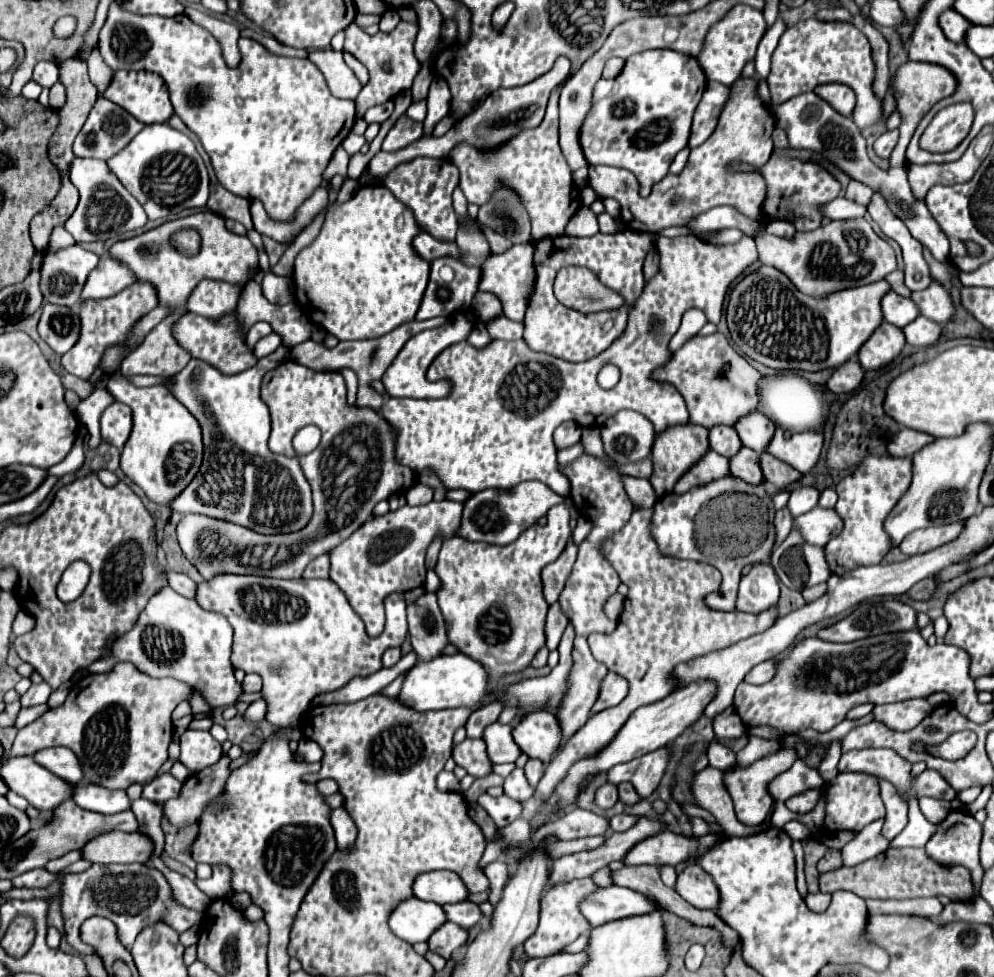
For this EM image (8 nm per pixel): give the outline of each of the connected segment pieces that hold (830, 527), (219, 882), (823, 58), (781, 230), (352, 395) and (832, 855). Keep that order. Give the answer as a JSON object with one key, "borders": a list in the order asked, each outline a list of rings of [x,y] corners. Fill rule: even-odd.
{"borders":[[[[816,506],[814,510],[794,518],[794,526],[800,528],[804,540],[814,546],[824,546],[824,542],[836,538],[842,528],[842,518],[834,510]]],[[[214,866],[214,874],[210,880],[194,880],[194,884],[210,898],[230,898],[234,896],[230,888],[230,870],[226,866]]],[[[800,20],[796,26],[788,28],[774,54],[772,70],[768,74],[768,86],[772,96],[772,106],[802,93],[813,91],[820,84],[838,82],[852,86],[856,92],[856,108],[852,120],[858,128],[866,128],[880,118],[882,102],[872,94],[874,62],[868,38],[852,22],[820,22],[820,20]]],[[[762,222],[762,224],[772,224],[772,234],[778,234],[780,238],[794,238],[796,228],[790,222]]],[[[348,368],[340,370],[340,374],[344,376],[346,386],[348,386],[348,404],[354,406],[354,404],[356,404],[356,392],[358,392],[358,378],[356,378],[356,374],[354,374],[352,370],[348,370]]],[[[828,848],[824,858],[818,862],[818,872],[830,872],[830,870],[838,870],[842,868],[842,854],[840,850],[834,850],[834,848]]]]}

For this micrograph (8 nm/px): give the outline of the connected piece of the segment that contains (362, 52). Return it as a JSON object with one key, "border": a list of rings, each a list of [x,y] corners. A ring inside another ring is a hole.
{"border":[[[404,20],[392,32],[388,32],[388,34],[378,32],[374,36],[368,36],[356,24],[350,24],[346,28],[344,52],[348,52],[354,58],[358,58],[368,68],[368,72],[370,72],[370,82],[356,96],[358,116],[364,116],[364,110],[368,110],[368,108],[372,108],[376,104],[384,104],[384,102],[392,100],[394,96],[398,96],[400,92],[412,88],[412,82],[414,82],[416,74],[420,72],[420,62],[414,54],[416,37],[413,37],[412,34],[416,34],[416,24],[410,24],[410,22],[404,22]],[[386,62],[392,66],[390,72],[382,70],[382,64],[386,64]]]}

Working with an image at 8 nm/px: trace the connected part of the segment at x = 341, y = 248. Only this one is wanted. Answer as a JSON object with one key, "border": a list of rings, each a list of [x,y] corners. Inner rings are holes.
{"border":[[[319,186],[318,190],[298,208],[294,222],[276,222],[272,220],[262,202],[252,202],[252,222],[254,230],[258,230],[264,236],[270,236],[272,240],[280,244],[290,244],[312,220],[326,210],[324,224],[320,228],[320,234],[314,238],[314,242],[300,250],[296,256],[294,266],[294,298],[298,306],[308,314],[308,318],[324,328],[326,332],[334,334],[338,340],[366,340],[366,338],[378,338],[386,332],[414,320],[416,310],[420,306],[420,294],[424,294],[428,276],[430,276],[430,262],[418,256],[418,252],[412,248],[414,236],[422,232],[420,226],[416,226],[412,210],[408,210],[388,188],[384,186],[360,186],[358,192],[344,204],[344,202],[330,202],[328,190]],[[398,218],[404,218],[404,228],[398,230],[396,222]]]}

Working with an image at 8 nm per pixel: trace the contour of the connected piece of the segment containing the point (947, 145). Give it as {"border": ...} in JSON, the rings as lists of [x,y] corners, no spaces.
{"border":[[[958,102],[942,108],[920,138],[920,148],[928,152],[954,150],[972,128],[974,110],[968,102]]]}

